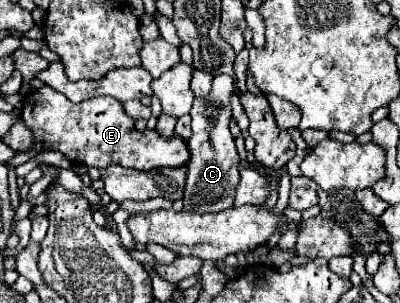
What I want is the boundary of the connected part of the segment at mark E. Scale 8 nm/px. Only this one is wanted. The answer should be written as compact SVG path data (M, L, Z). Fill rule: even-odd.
M42 87L38 91L34 91L32 95L28 95L24 99L22 105L22 121L24 125L32 131L34 135L34 143L42 143L42 147L46 151L60 151L64 157L68 157L72 163L82 163L88 167L98 167L104 169L108 167L112 161L122 161L122 167L132 167L132 169L140 169L140 171L150 171L156 167L180 167L188 163L188 145L172 135L172 137L160 137L154 129L146 129L146 131L136 131L134 129L134 121L126 115L122 103L116 103L116 99L112 97L92 97L88 101L82 103L70 103L64 95L60 95L58 91L54 91L52 87Z

